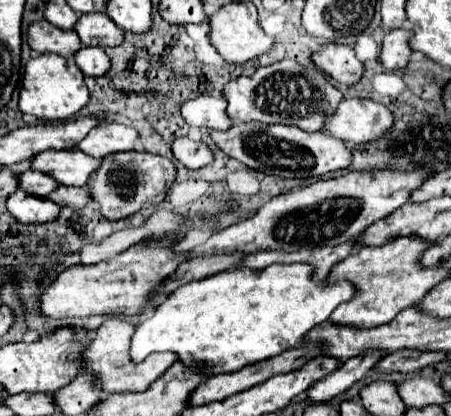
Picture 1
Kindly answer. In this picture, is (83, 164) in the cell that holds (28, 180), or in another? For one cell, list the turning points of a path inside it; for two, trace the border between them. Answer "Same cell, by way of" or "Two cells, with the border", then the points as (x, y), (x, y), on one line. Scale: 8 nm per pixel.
Two cells, with the border (28, 166), (32, 170), (40, 171), (41, 173), (45, 173), (45, 175), (49, 175), (49, 177), (52, 177), (55, 181), (57, 181), (58, 184)

